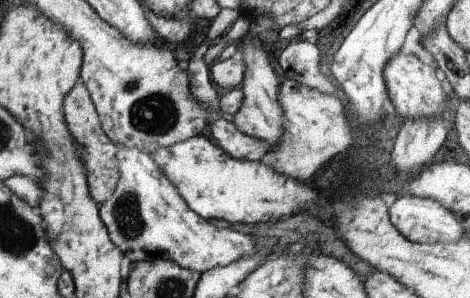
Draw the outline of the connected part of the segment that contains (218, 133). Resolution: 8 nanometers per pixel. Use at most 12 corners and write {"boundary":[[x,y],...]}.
{"boundary":[[226,119],[207,134],[232,158],[261,161],[267,142],[248,136]]}

